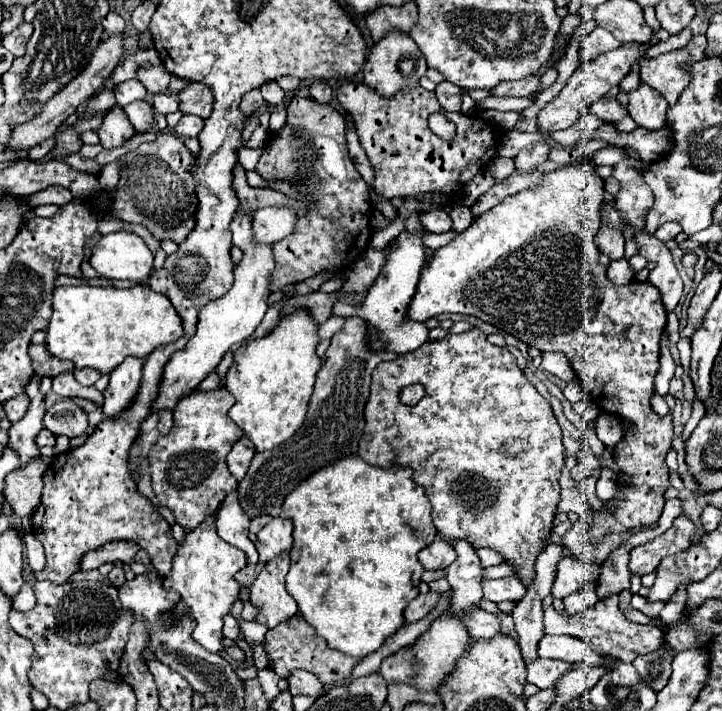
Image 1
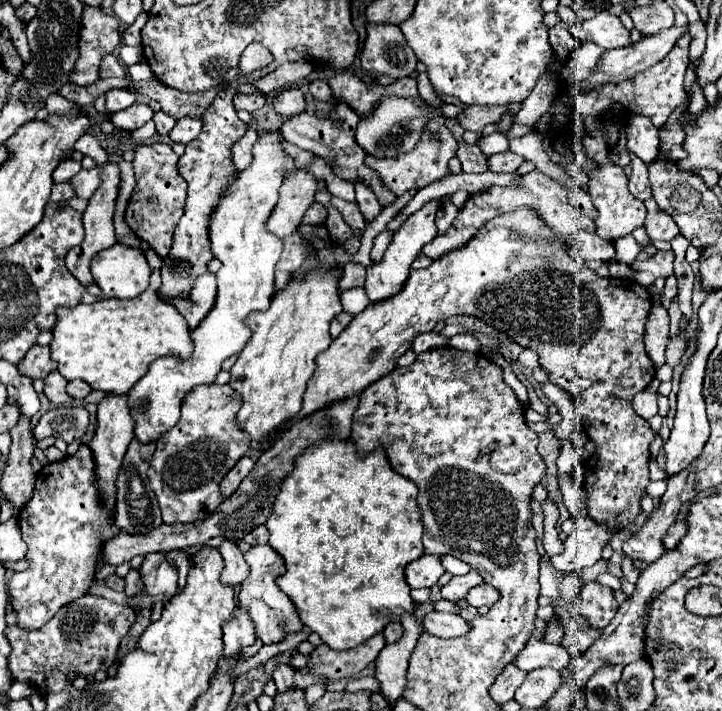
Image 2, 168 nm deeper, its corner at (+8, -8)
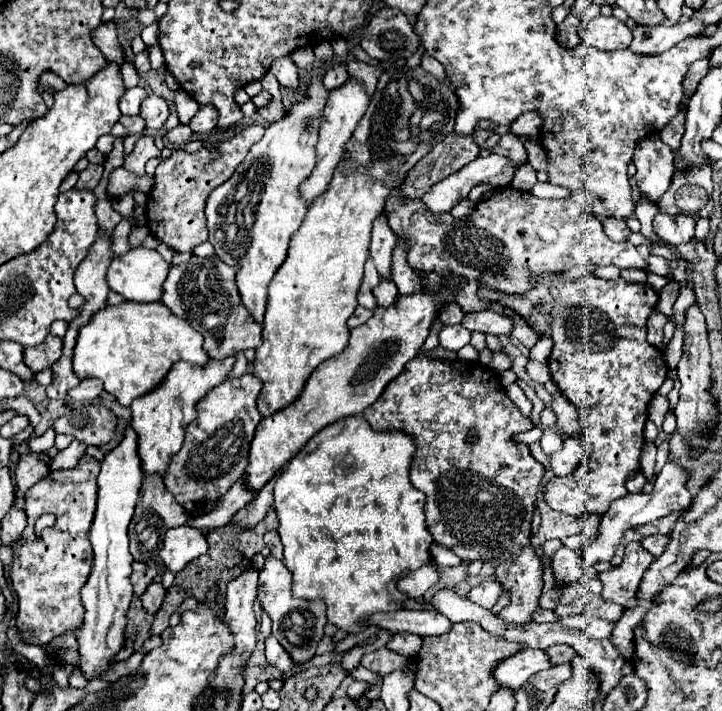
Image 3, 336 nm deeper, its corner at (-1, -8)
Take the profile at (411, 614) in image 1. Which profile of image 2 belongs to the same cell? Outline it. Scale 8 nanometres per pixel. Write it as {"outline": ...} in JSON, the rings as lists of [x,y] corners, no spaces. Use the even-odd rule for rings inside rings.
{"outline":[[[390,622],[390,624],[384,628],[382,634],[384,634],[386,642],[398,642],[400,636],[402,636],[402,632],[404,632],[404,628],[402,628],[400,622]]]}

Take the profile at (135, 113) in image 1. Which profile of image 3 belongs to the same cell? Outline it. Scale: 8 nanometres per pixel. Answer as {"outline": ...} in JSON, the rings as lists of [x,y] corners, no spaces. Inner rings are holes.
{"outline":[[[149,94],[143,102],[141,102],[141,112],[139,112],[139,116],[145,120],[145,124],[147,124],[147,128],[161,128],[163,126],[163,122],[167,120],[167,116],[169,116],[169,106],[167,106],[167,102],[161,98],[161,96],[157,96],[157,94]]]}

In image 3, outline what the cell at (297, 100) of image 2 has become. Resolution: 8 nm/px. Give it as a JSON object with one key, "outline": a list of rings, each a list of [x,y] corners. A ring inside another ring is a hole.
{"outline":[[[289,56],[277,58],[271,66],[271,74],[279,80],[279,84],[283,88],[289,90],[297,90],[299,88],[299,76],[297,76],[297,66],[293,64],[293,60]]]}

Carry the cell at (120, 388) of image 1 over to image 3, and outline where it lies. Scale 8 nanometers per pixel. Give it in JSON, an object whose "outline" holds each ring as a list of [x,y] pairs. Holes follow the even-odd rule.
{"outline":[[[127,424],[125,438],[111,452],[105,454],[97,478],[99,484],[97,512],[89,532],[89,540],[93,544],[93,566],[89,580],[81,588],[85,622],[77,630],[79,654],[81,654],[79,668],[89,680],[97,678],[103,670],[109,668],[111,658],[123,648],[125,642],[125,626],[127,626],[125,614],[129,610],[133,596],[133,586],[129,582],[129,576],[133,572],[131,570],[133,556],[129,554],[127,526],[133,518],[141,480],[143,480],[143,472],[141,472],[141,462],[137,460],[137,432],[133,432],[133,426]]]}

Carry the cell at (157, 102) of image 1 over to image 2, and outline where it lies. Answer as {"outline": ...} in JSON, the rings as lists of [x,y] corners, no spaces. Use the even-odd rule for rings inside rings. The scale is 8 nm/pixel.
{"outline":[[[162,110],[154,114],[154,122],[156,122],[156,130],[158,130],[158,136],[168,136],[168,132],[174,128],[176,120],[170,118],[168,114],[164,114]]]}

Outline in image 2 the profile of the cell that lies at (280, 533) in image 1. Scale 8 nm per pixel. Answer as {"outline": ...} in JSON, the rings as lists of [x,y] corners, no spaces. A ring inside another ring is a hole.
{"outline":[[[268,544],[266,546],[252,546],[246,554],[244,554],[248,566],[250,566],[250,576],[248,580],[244,580],[244,584],[240,586],[238,592],[238,606],[242,610],[248,612],[250,620],[254,622],[254,630],[256,636],[262,638],[264,644],[276,644],[282,642],[288,634],[292,632],[300,632],[304,628],[304,624],[300,622],[298,610],[292,604],[292,600],[288,596],[284,596],[278,586],[276,586],[276,578],[282,576],[286,572],[284,568],[284,560],[280,560],[280,554],[276,554]]]}

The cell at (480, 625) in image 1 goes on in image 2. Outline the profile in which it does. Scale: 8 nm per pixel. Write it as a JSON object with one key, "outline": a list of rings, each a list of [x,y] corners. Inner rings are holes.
{"outline":[[[428,612],[422,620],[424,624],[424,630],[432,636],[438,636],[438,638],[456,638],[460,634],[466,634],[468,632],[468,622],[458,616],[458,614],[444,614],[444,612]]]}

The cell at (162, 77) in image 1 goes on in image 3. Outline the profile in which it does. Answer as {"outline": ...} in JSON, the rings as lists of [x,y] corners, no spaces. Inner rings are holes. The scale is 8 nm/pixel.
{"outline":[[[109,22],[109,24],[103,24],[103,26],[95,28],[93,30],[93,42],[103,52],[103,56],[107,58],[107,62],[117,64],[119,68],[123,66],[125,56],[123,56],[123,48],[119,44],[119,38],[117,38],[117,26],[115,26],[115,22]]]}

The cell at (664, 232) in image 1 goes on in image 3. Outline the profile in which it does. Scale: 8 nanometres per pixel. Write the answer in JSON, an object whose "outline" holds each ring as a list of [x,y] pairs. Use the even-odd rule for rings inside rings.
{"outline":[[[659,212],[653,220],[653,230],[663,242],[679,246],[693,238],[693,224],[691,216],[667,216]]]}

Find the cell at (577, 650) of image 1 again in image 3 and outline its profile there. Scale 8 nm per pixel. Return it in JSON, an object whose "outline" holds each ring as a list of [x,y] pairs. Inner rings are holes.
{"outline":[[[527,648],[507,660],[501,660],[497,664],[497,668],[493,670],[493,676],[499,684],[511,686],[511,688],[521,688],[521,684],[525,684],[533,674],[537,674],[539,670],[547,670],[549,666],[553,666],[553,664],[545,650]]]}

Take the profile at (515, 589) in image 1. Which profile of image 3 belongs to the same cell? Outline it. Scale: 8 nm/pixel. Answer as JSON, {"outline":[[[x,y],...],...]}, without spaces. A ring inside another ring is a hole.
{"outline":[[[493,580],[481,582],[479,586],[471,588],[471,592],[469,592],[469,600],[483,606],[483,608],[493,608],[497,604],[499,596],[501,596],[501,586]]]}

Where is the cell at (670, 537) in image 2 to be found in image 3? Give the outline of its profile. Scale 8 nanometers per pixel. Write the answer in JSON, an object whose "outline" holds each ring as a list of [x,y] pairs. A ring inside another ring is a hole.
{"outline":[[[653,534],[645,538],[645,550],[649,550],[655,558],[659,558],[659,554],[663,554],[663,550],[667,548],[671,536],[663,536],[663,534]]]}

